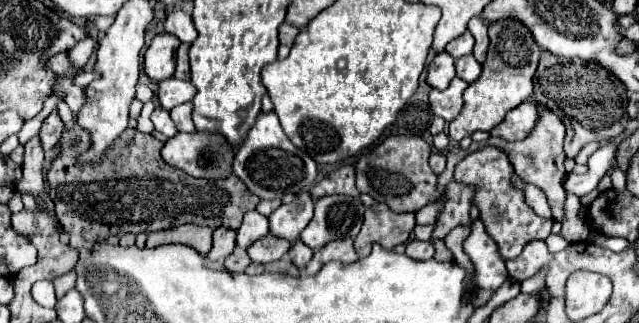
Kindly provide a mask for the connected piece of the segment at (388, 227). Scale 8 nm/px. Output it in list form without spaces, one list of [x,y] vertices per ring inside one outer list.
[[[375,203],[365,211],[365,221],[355,237],[355,251],[367,257],[373,243],[391,251],[395,245],[405,243],[415,227],[415,213],[395,213],[385,203]]]

